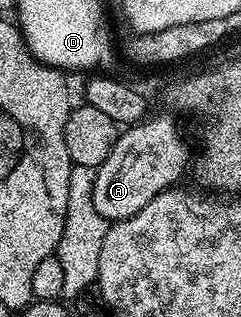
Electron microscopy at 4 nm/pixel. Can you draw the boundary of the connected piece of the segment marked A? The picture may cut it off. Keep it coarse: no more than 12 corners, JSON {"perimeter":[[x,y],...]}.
{"perimeter":[[170,116],[119,131],[94,172],[108,222],[179,183],[192,148]]}

